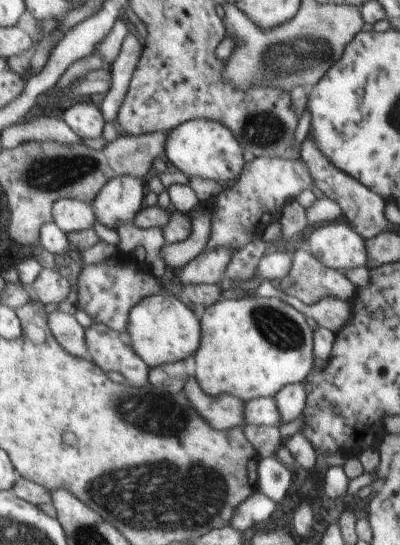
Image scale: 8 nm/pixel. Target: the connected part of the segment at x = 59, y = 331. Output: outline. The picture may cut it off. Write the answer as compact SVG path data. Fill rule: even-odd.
M57 310L47 316L47 321L51 334L56 338L56 342L59 342L60 346L68 351L68 354L76 358L88 358L86 332L74 319L73 315Z

